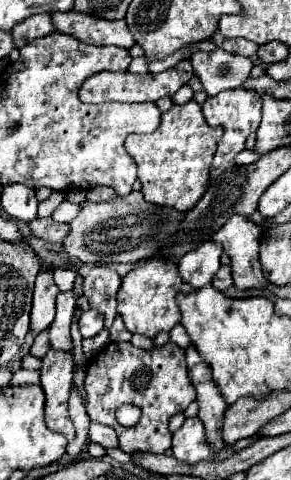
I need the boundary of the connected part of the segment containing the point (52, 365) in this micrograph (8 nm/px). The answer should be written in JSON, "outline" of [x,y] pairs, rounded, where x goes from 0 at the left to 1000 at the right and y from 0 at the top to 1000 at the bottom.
{"outline":[[[182,729],[141,746],[141,804],[155,813],[155,879],[182,900],[216,904],[230,917],[258,913],[244,871],[230,863],[230,833],[244,821],[251,742],[223,729]]]}

